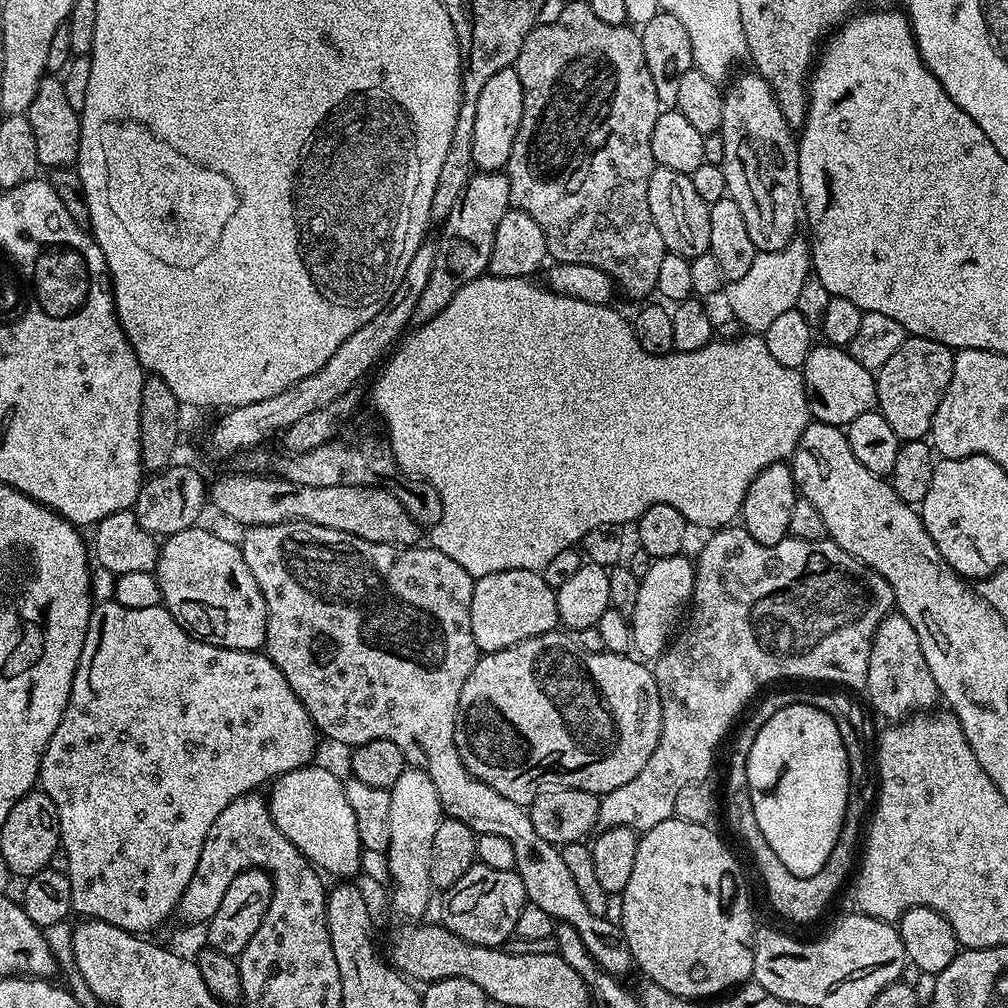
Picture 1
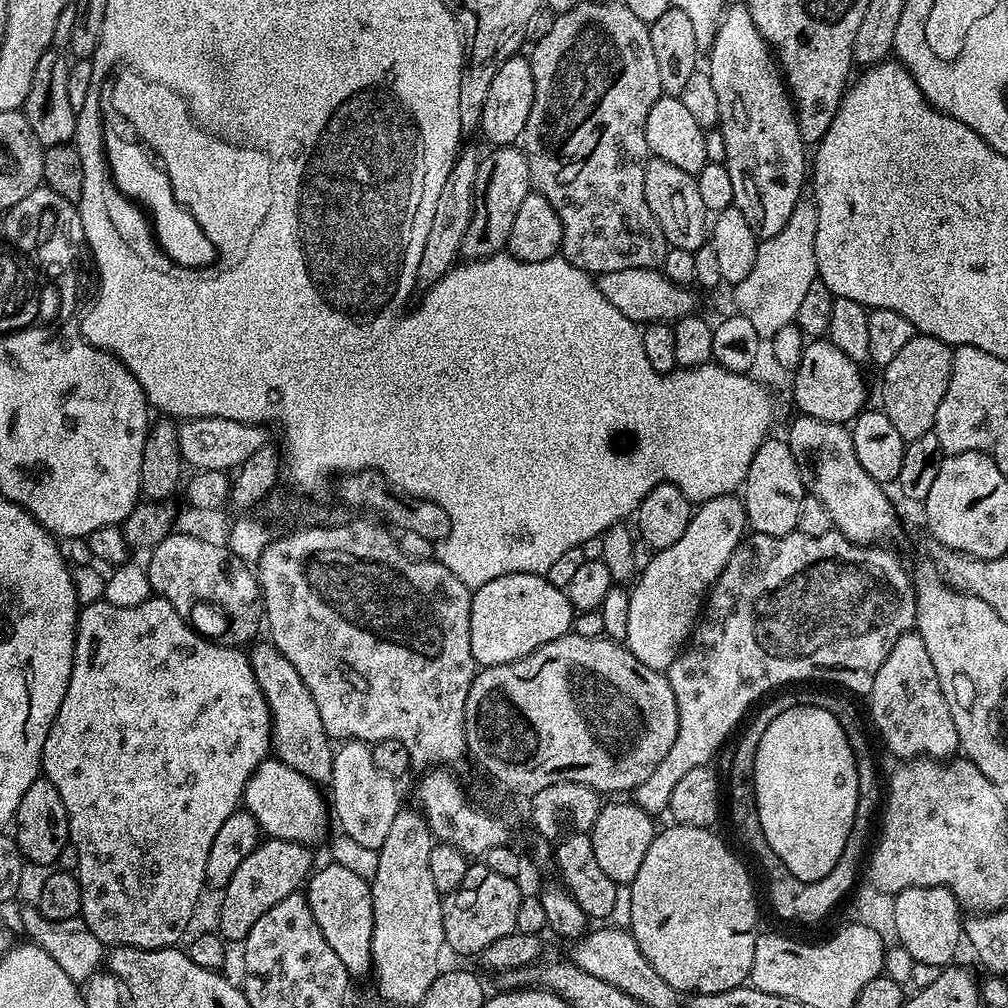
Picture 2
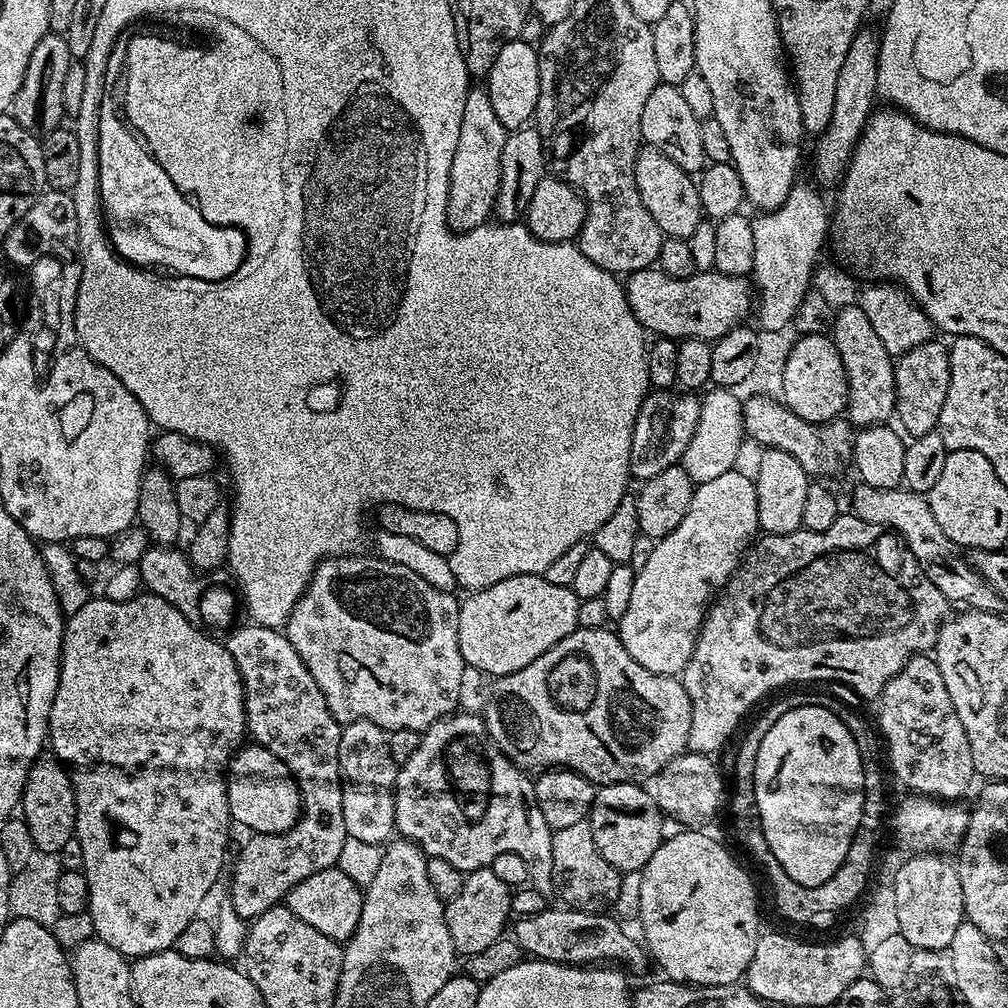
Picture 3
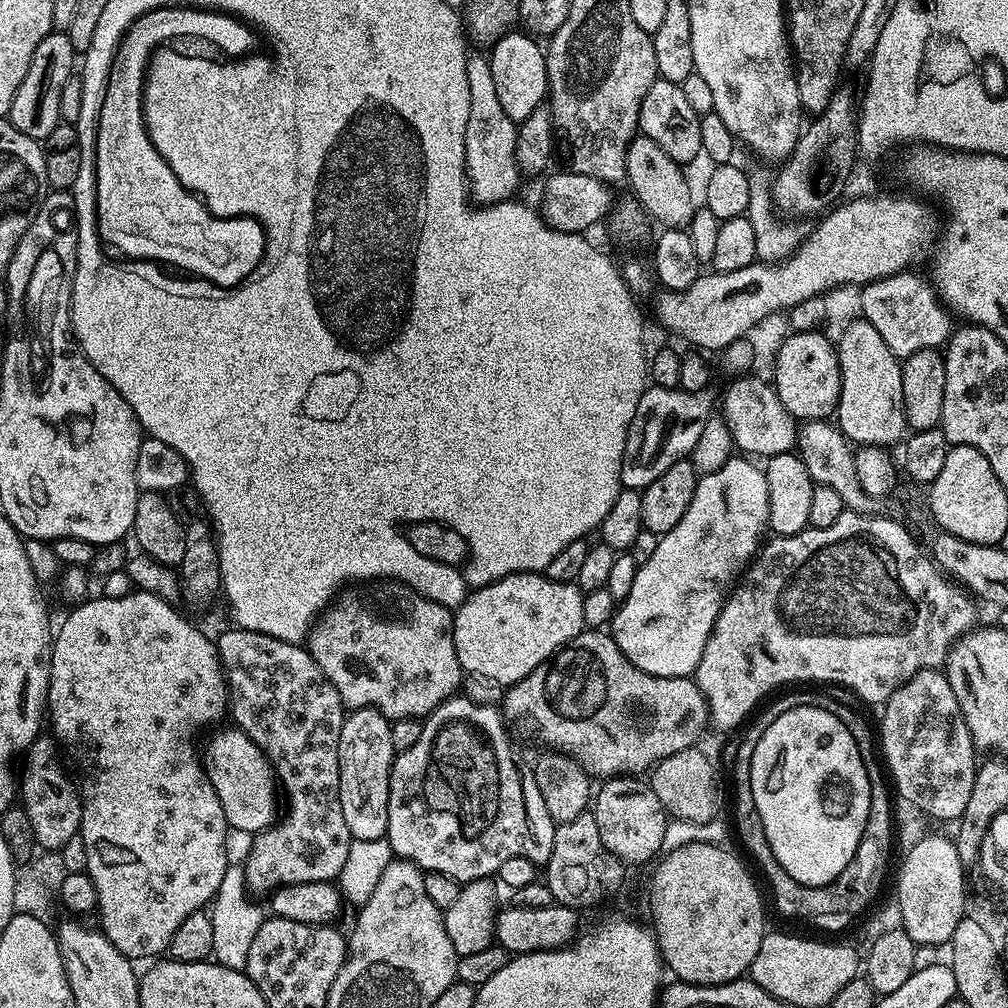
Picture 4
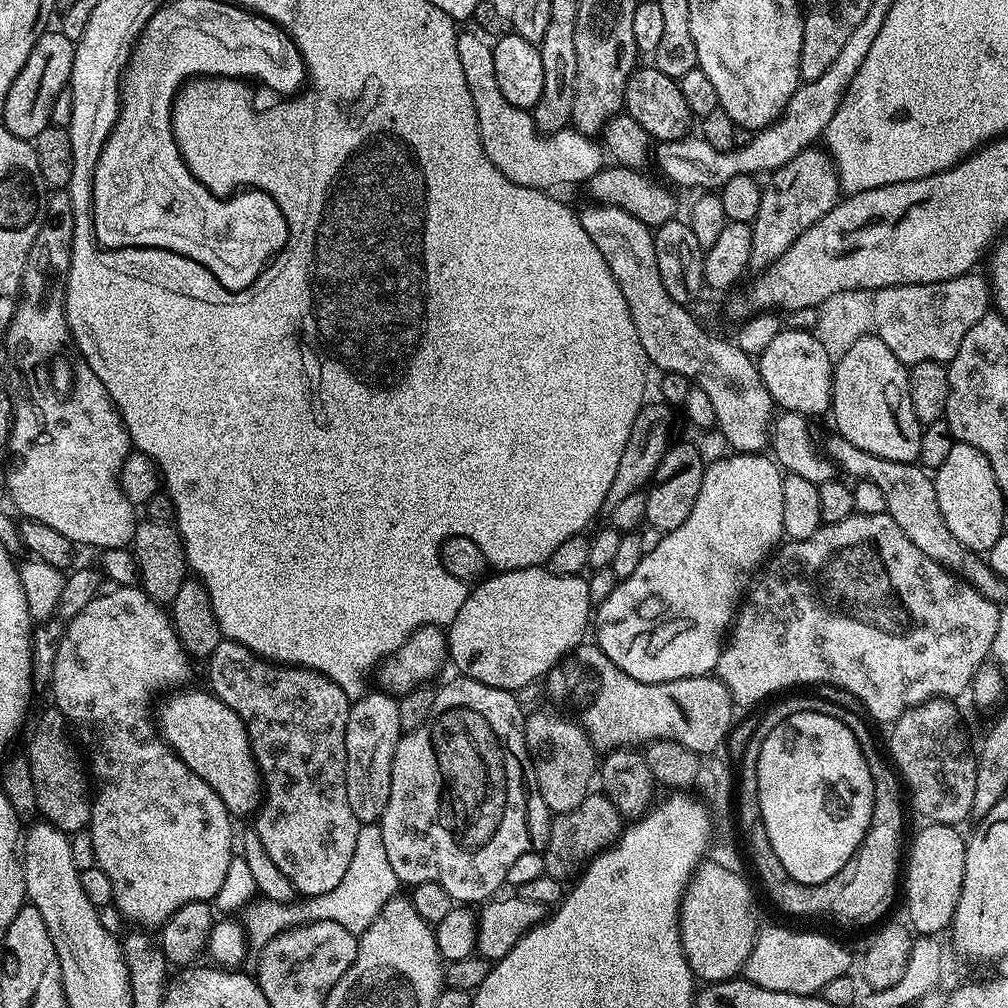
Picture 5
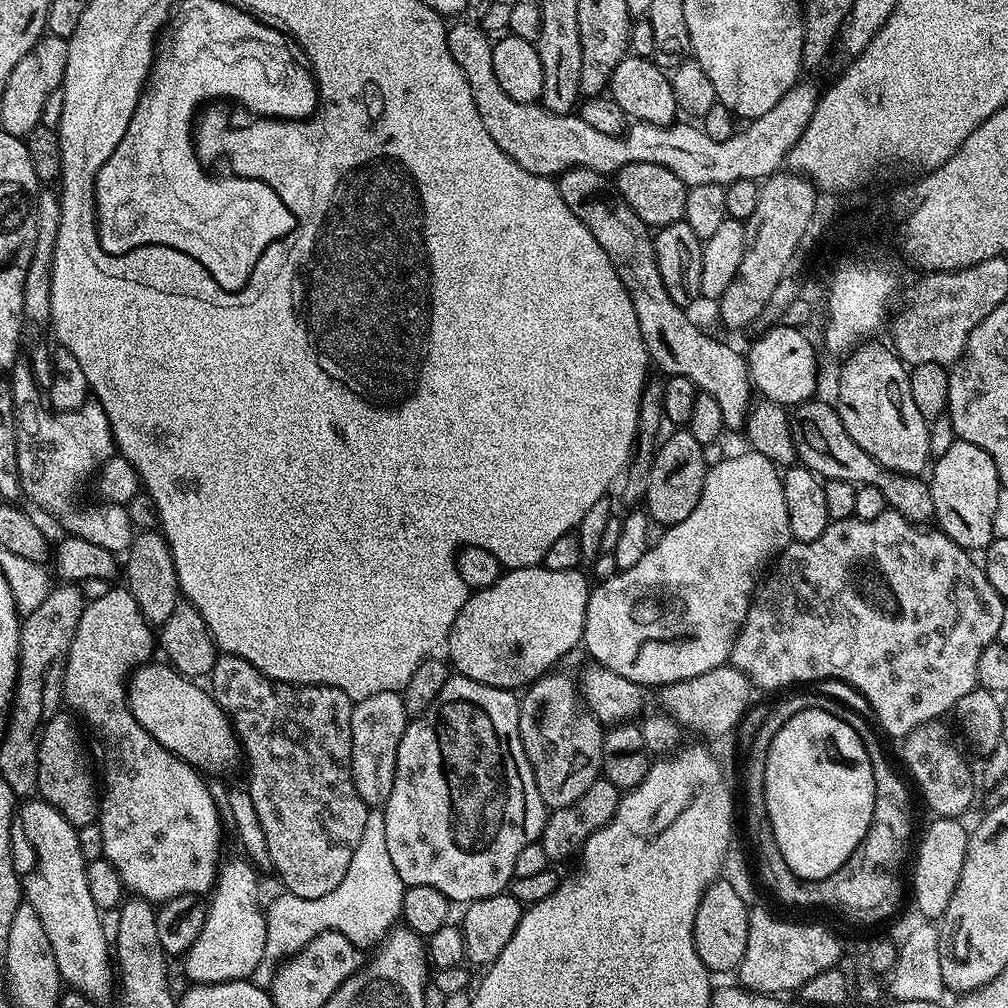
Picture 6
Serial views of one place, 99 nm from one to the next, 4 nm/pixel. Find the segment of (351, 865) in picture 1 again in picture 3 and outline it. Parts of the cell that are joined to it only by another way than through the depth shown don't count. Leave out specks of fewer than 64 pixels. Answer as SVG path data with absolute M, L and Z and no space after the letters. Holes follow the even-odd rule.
M255 742L237 750L226 765L228 814L252 834L278 834L290 830L300 819L300 791L296 779L279 758Z

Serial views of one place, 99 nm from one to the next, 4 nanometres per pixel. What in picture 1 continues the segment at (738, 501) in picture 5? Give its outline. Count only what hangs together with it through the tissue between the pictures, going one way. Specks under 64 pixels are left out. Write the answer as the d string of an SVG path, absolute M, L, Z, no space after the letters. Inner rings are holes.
M682 554L653 561L647 573L641 577L638 599L630 617L633 649L637 653L640 652L641 654L638 654L641 657L655 659L667 648L679 620L691 601L694 580L695 565L689 557L686 559Z

